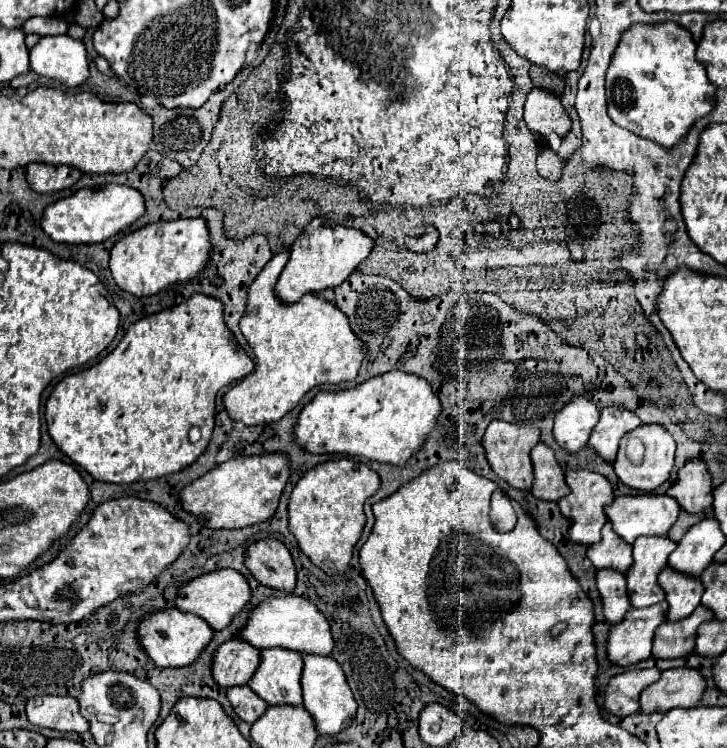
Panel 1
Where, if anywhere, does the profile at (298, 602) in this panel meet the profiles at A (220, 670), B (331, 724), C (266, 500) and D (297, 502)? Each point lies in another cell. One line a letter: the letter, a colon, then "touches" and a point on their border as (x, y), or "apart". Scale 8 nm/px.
A: touches (248, 643)
B: touches (317, 654)
C: apart
D: apart

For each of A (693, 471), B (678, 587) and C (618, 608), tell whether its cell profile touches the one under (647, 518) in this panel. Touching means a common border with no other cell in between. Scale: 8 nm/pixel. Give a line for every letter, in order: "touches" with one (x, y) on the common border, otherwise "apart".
A: touches (674, 499)
B: apart
C: apart

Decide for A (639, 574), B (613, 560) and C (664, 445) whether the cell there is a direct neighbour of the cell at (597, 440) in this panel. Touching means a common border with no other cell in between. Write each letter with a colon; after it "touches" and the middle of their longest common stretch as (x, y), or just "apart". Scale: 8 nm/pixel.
A: apart
B: apart
C: touches (621, 439)

